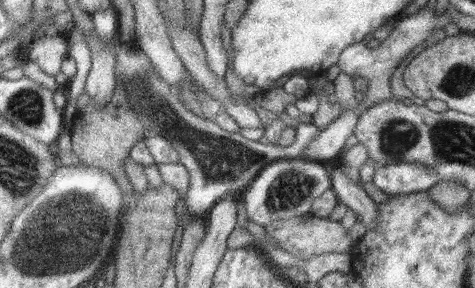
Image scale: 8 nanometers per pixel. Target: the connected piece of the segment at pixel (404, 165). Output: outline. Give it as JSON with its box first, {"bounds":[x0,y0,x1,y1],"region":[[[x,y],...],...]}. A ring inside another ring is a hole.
{"bounds":[372,162,440,194],"region":[[[398,162],[376,166],[372,184],[390,194],[428,191],[440,181],[436,170],[423,163]]]}

